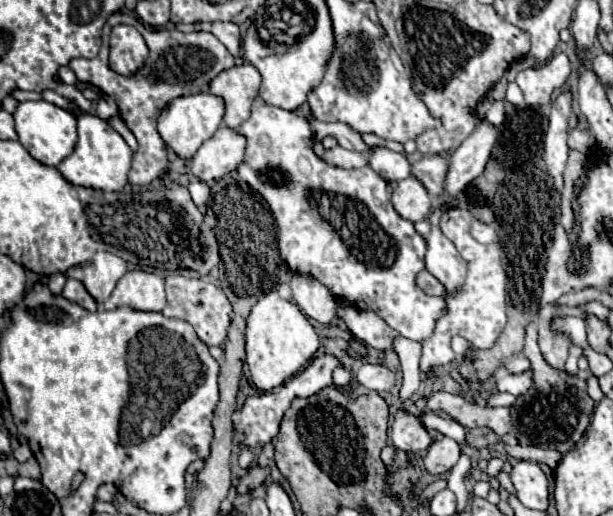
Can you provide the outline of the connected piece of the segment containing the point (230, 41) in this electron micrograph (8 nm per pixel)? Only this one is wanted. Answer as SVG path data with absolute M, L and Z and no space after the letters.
M196 22L196 24L176 24L180 32L212 32L232 56L240 54L240 30L232 22Z

